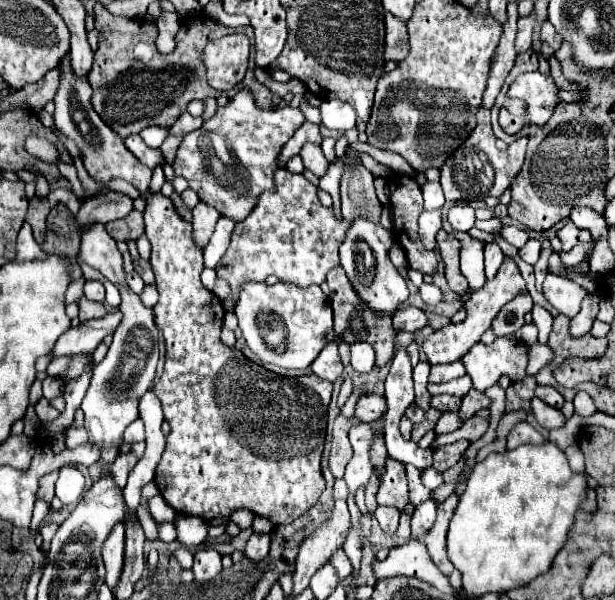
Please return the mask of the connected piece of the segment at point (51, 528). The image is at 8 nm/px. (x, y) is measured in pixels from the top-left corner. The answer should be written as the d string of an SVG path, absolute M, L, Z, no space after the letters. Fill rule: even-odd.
M51 523L51 524L43 526L40 531L40 534L43 538L41 549L44 550L42 552L43 552L45 560L47 560L47 557L48 557L46 550L50 548L51 540L54 537L55 533L57 532L58 528L59 528L58 524Z

